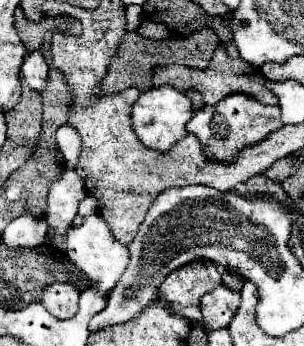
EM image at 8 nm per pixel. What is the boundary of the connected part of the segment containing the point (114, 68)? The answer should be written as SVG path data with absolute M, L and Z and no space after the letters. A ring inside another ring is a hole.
M210 28L196 30L188 36L176 36L176 38L164 38L164 40L152 40L152 38L142 38L136 32L128 32L126 38L120 42L120 50L114 56L114 60L108 66L108 74L104 78L102 90L104 92L122 92L130 86L136 86L140 92L146 92L152 86L152 74L156 66L162 64L186 64L190 68L206 68L216 46L218 46L218 36Z

